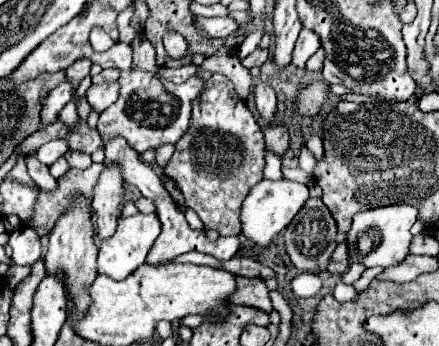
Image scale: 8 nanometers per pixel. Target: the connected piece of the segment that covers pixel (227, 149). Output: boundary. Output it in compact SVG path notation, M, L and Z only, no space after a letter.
M213 74L205 82L203 92L193 100L191 126L185 132L183 140L179 140L175 144L175 152L173 152L171 160L167 162L167 168L163 168L163 172L167 172L167 176L177 180L177 184L185 196L185 204L197 212L197 216L203 220L203 224L207 228L217 230L221 236L237 236L241 232L239 208L243 206L243 200L247 198L247 192L251 192L251 188L259 180L263 180L263 166L265 166L265 158L263 158L265 148L263 146L265 146L263 130L255 122L249 108L235 96L231 80L223 74Z

